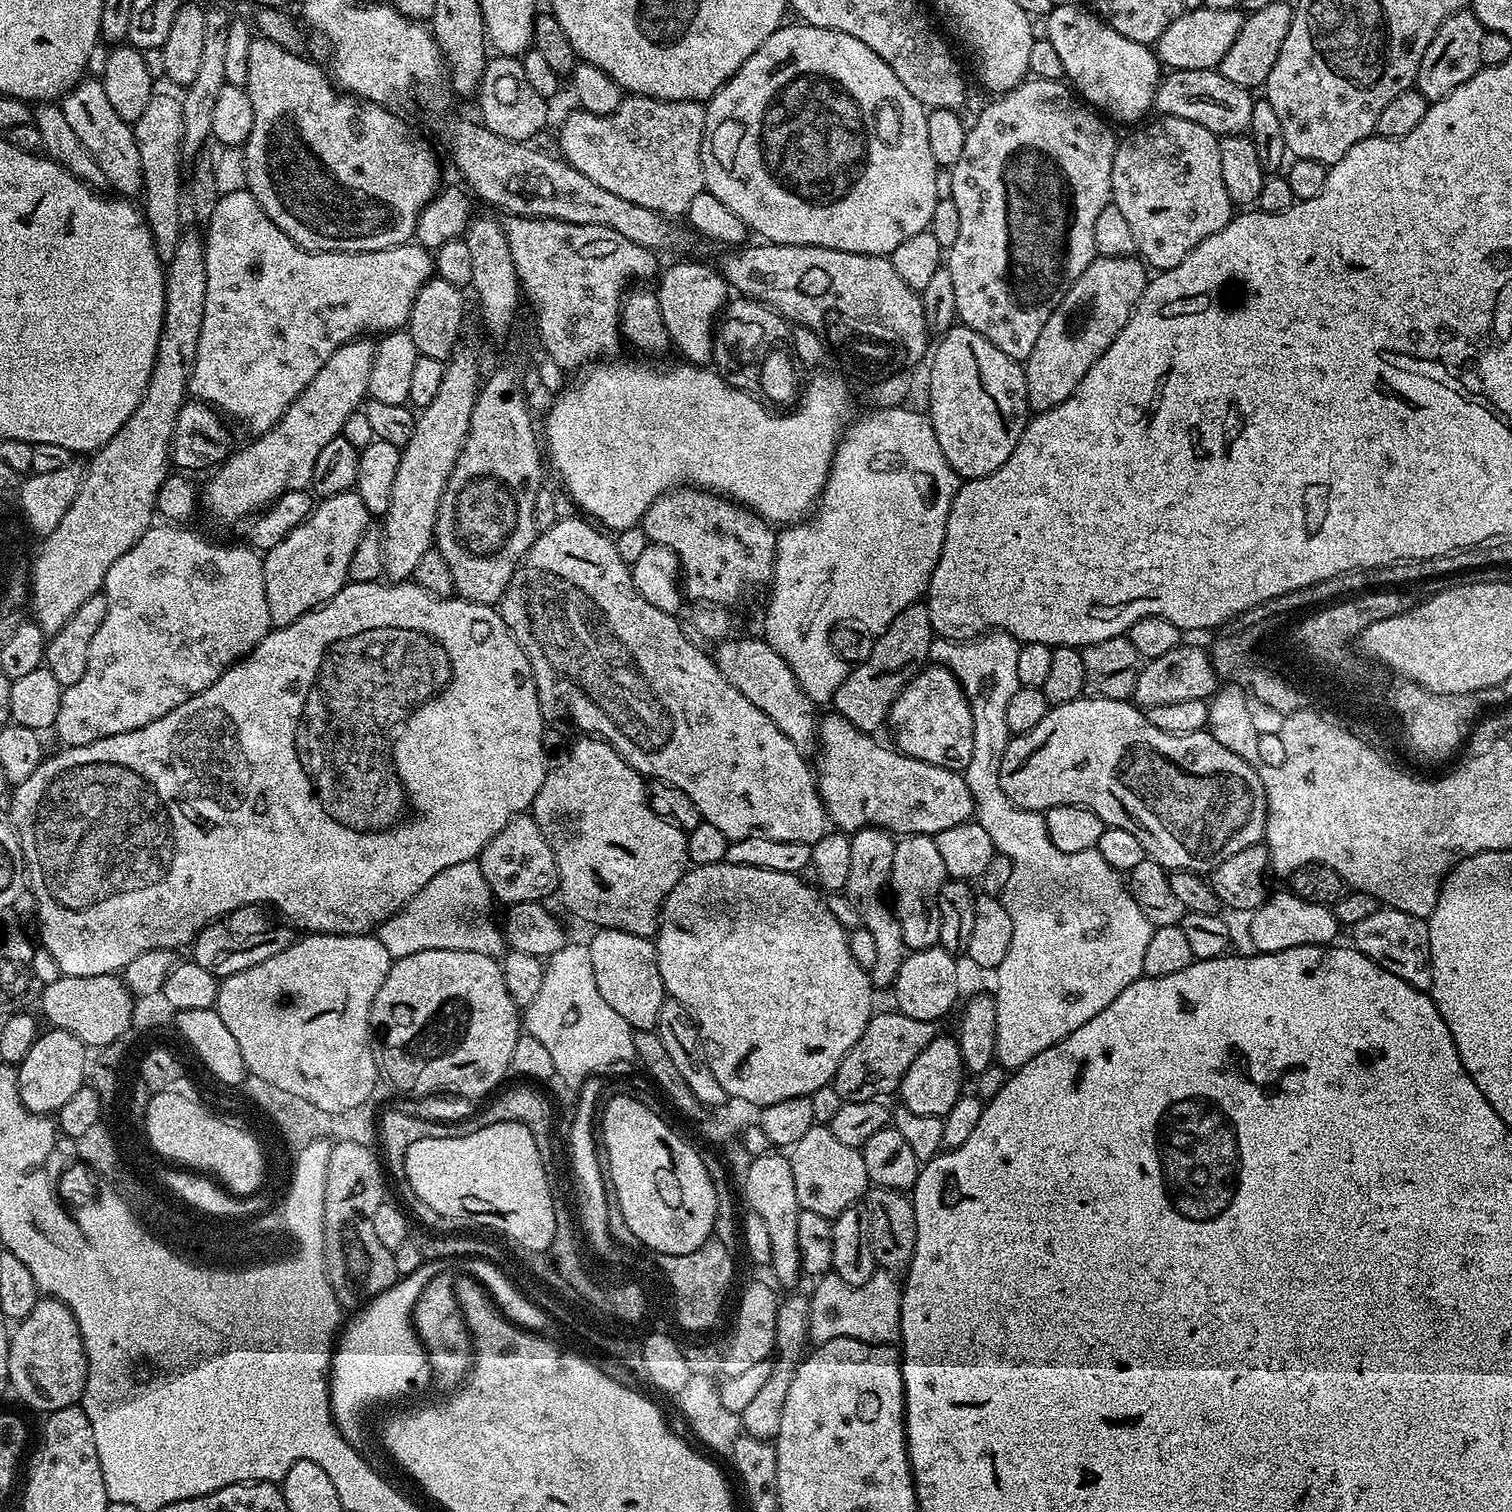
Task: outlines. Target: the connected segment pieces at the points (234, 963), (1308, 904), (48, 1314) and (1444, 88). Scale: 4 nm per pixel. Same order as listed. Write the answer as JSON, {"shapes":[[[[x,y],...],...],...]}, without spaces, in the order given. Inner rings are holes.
{"shapes":[[[[251,904],[221,916],[198,933],[190,948],[191,959],[202,966],[202,970],[210,970],[210,974],[218,978],[238,974],[250,966],[258,966],[258,962],[266,962],[266,958],[286,950],[290,943],[287,930],[276,928],[271,915],[273,913],[267,907]]],[[[1291,890],[1273,891],[1264,903],[1259,904],[1251,913],[1248,924],[1248,936],[1257,953],[1281,952],[1294,946],[1328,946],[1342,931],[1342,925],[1336,919],[1335,911],[1329,905],[1316,904],[1313,900],[1304,900],[1295,896]]],[[[37,1299],[34,1310],[30,1310],[30,1314],[15,1325],[8,1341],[8,1382],[11,1391],[20,1395],[22,1403],[47,1414],[62,1410],[65,1404],[77,1403],[87,1377],[86,1350],[74,1314],[62,1300]]],[[[1471,10],[1450,14],[1438,26],[1430,46],[1426,46],[1426,54],[1422,54],[1422,62],[1418,66],[1415,89],[1421,92],[1429,102],[1446,98],[1458,86],[1462,86],[1474,74],[1480,71],[1480,49],[1486,29]]]]}

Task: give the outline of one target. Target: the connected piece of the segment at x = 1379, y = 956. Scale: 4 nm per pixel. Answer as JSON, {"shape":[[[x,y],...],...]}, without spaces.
{"shape":[[[1387,906],[1377,907],[1374,914],[1362,918],[1362,922],[1351,925],[1351,943],[1366,958],[1378,962],[1390,974],[1398,974],[1402,982],[1421,990],[1432,987],[1432,963],[1430,962],[1430,930],[1427,920],[1419,920],[1414,914],[1394,910]]]}

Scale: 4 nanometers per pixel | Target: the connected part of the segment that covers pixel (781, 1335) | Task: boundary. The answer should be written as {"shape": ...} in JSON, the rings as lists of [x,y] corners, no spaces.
{"shape":[[[784,1296],[778,1306],[778,1322],[776,1323],[776,1347],[774,1349],[775,1359],[778,1361],[778,1367],[773,1371],[770,1382],[766,1382],[762,1386],[762,1391],[756,1395],[754,1402],[750,1402],[746,1406],[746,1410],[742,1410],[739,1415],[739,1427],[743,1429],[747,1435],[757,1436],[759,1440],[767,1440],[769,1442],[776,1440],[778,1430],[782,1426],[782,1410],[786,1407],[786,1393],[790,1390],[790,1382],[794,1382],[794,1374],[799,1366],[802,1357],[805,1355],[806,1347],[809,1343],[808,1337],[808,1306],[809,1297],[803,1296]]]}

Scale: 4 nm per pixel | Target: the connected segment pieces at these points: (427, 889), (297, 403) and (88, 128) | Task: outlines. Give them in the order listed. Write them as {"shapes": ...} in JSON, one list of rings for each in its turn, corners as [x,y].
{"shapes":[[[[479,859],[458,862],[456,866],[446,866],[442,874],[430,878],[430,882],[426,882],[426,886],[422,886],[422,890],[418,890],[418,894],[414,894],[414,898],[403,904],[389,920],[382,922],[374,934],[382,946],[386,946],[386,954],[390,954],[393,961],[422,950],[466,950],[500,958],[506,951],[506,945],[501,925],[492,921],[492,904],[494,897],[486,878],[482,878]]],[[[368,338],[351,340],[334,350],[334,354],[326,358],[322,370],[314,374],[310,386],[294,398],[280,421],[269,432],[259,433],[252,439],[254,441],[238,449],[233,456],[231,453],[209,475],[213,476],[202,488],[203,511],[205,508],[214,519],[224,524],[232,524],[235,520],[247,521],[282,494],[299,488],[307,489],[312,483],[314,461],[318,459],[322,446],[341,435],[346,418],[365,403],[375,353],[375,343]]],[[[85,78],[63,97],[62,107],[66,114],[66,122],[74,129],[74,134],[82,138],[82,146],[94,154],[94,162],[102,166],[102,174],[106,174],[108,184],[116,187],[121,197],[132,198],[143,189],[142,161],[138,146],[135,144],[133,125],[126,123],[110,106],[106,98],[103,79]]]]}

